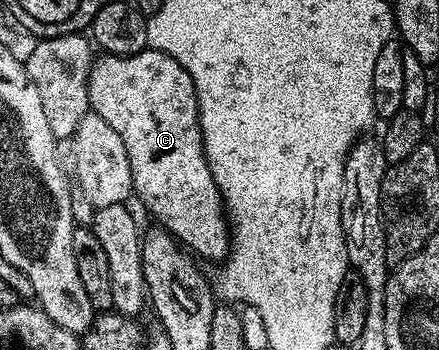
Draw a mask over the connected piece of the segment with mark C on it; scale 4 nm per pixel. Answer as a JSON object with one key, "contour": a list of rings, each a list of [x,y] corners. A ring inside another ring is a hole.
{"contour":[[[149,47],[141,49],[140,52],[133,53],[127,57],[107,52],[103,52],[98,56],[93,58],[90,67],[90,78],[87,83],[90,109],[96,115],[100,115],[100,119],[104,119],[104,123],[108,123],[108,127],[112,127],[112,131],[116,131],[116,135],[124,143],[124,151],[128,151],[128,163],[132,167],[132,183],[134,184],[133,196],[135,198],[139,197],[142,200],[143,207],[158,220],[155,222],[161,228],[167,229],[183,246],[188,247],[191,254],[197,255],[199,258],[207,257],[210,261],[221,262],[230,251],[230,235],[232,230],[228,224],[218,184],[216,183],[216,179],[212,179],[212,171],[208,167],[206,156],[204,155],[200,119],[198,118],[198,100],[196,99],[196,87],[192,83],[192,75],[188,75],[188,71],[184,71],[184,67],[180,67],[180,63],[176,63],[176,59],[172,59],[168,55],[164,55],[160,51]]]}

